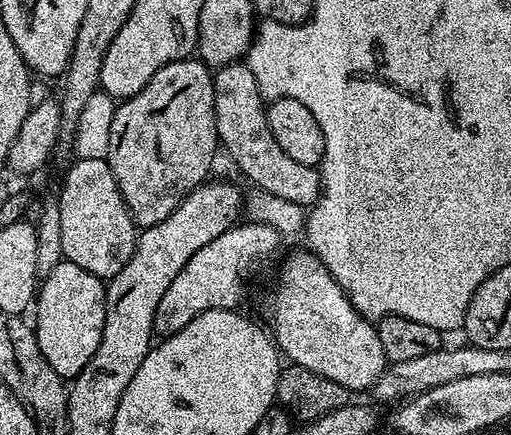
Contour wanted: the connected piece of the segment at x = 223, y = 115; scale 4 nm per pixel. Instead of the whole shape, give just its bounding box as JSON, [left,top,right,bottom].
[213,60,321,207]

